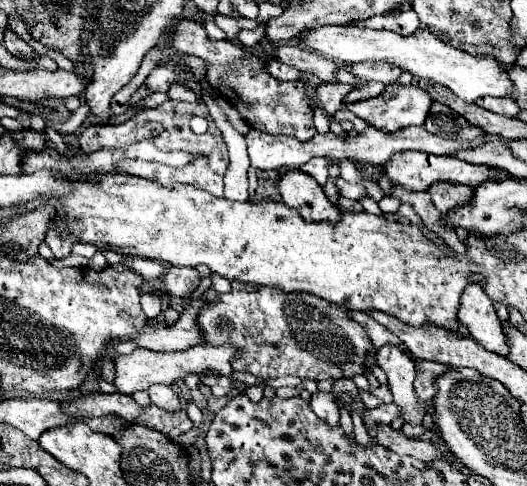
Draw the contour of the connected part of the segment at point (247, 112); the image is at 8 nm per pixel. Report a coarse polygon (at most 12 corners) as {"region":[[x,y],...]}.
{"region":[[193,20],[169,48],[207,62],[207,82],[251,128],[311,140],[301,80],[279,82],[259,56],[209,40]]}

